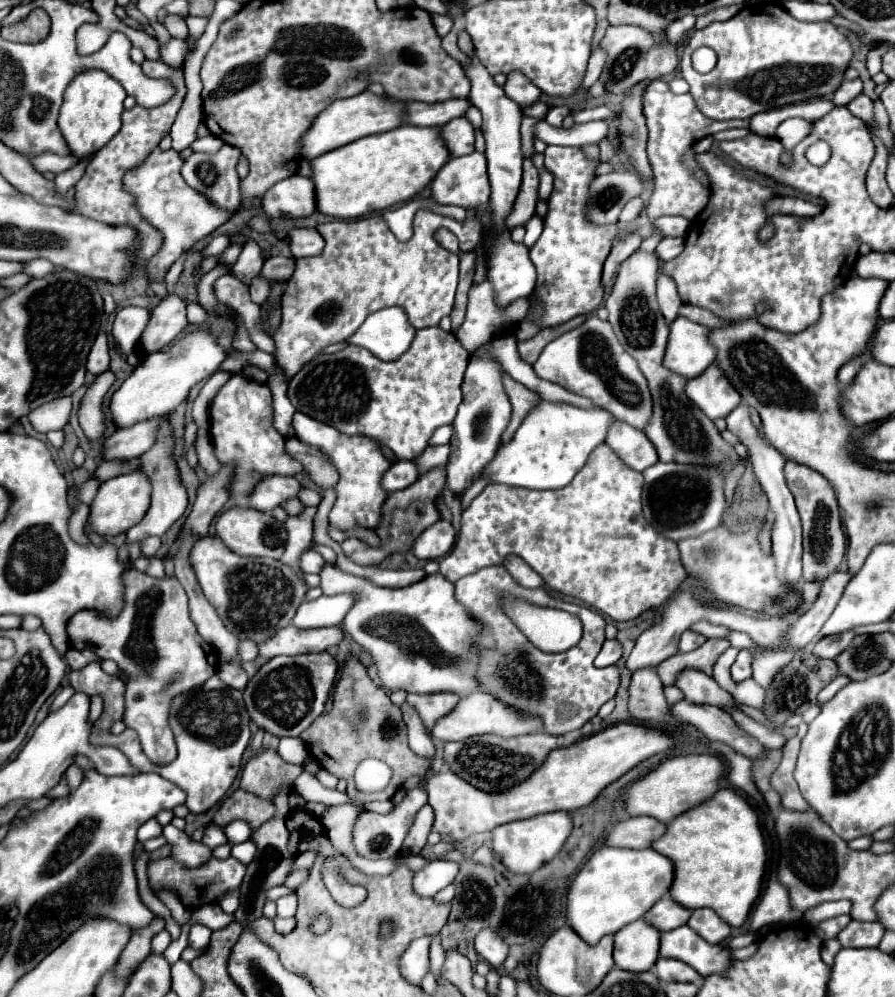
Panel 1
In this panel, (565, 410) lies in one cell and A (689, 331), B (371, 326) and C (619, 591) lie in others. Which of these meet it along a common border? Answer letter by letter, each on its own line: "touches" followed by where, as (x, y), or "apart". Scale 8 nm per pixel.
A: apart
B: apart
C: touches (549, 489)

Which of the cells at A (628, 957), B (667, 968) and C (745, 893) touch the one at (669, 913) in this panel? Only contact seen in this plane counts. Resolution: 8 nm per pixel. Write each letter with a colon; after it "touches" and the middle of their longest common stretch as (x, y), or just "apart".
A: touches (650, 924)
B: apart
C: touches (678, 903)

